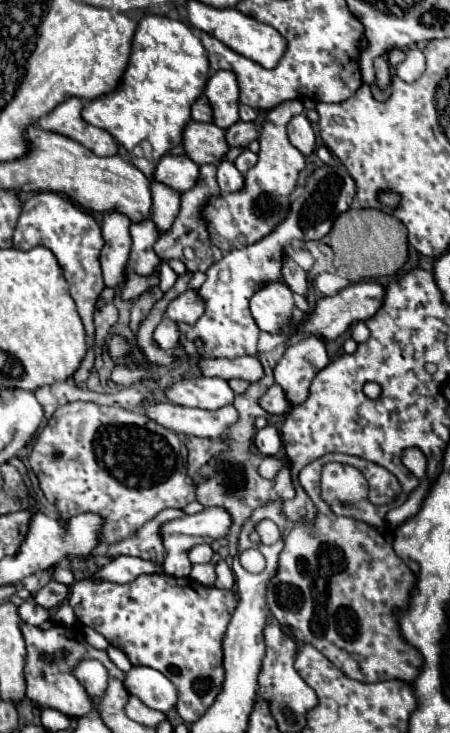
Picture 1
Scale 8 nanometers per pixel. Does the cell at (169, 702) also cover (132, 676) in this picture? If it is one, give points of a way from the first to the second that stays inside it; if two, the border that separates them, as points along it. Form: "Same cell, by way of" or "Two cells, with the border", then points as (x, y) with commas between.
Same cell, by way of (163, 687)

